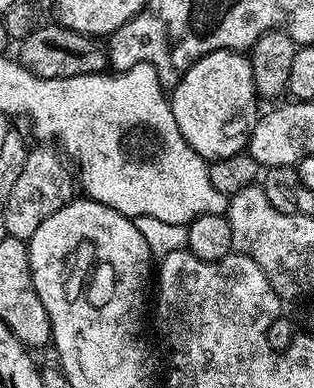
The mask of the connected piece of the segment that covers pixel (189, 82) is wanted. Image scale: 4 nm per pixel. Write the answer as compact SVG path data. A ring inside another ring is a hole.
M217 50L181 71L179 78L169 100L184 140L207 160L243 153L260 117L260 99L254 90L249 57L236 50Z

